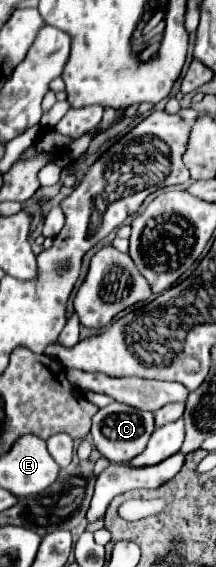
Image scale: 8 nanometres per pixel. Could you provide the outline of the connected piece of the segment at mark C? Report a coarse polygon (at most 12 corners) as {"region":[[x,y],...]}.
{"region":[[111,403],[95,413],[91,437],[113,463],[137,457],[153,413]]}

